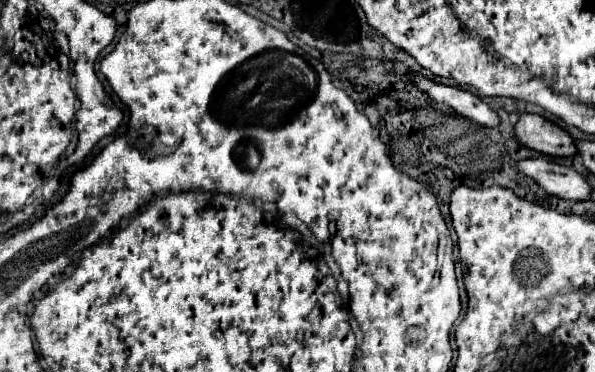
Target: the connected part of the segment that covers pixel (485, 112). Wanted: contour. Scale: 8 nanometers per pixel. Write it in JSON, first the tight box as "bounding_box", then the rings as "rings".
{"bounding_box":[413,76,501,128],"rings":[[[413,76],[413,84],[419,86],[421,90],[425,90],[435,102],[445,102],[447,106],[451,106],[457,114],[461,114],[465,118],[471,118],[471,120],[475,120],[483,126],[491,126],[491,128],[497,128],[501,124],[499,114],[495,110],[491,110],[479,96],[475,96],[459,86],[441,86],[423,76],[421,78]]]}

